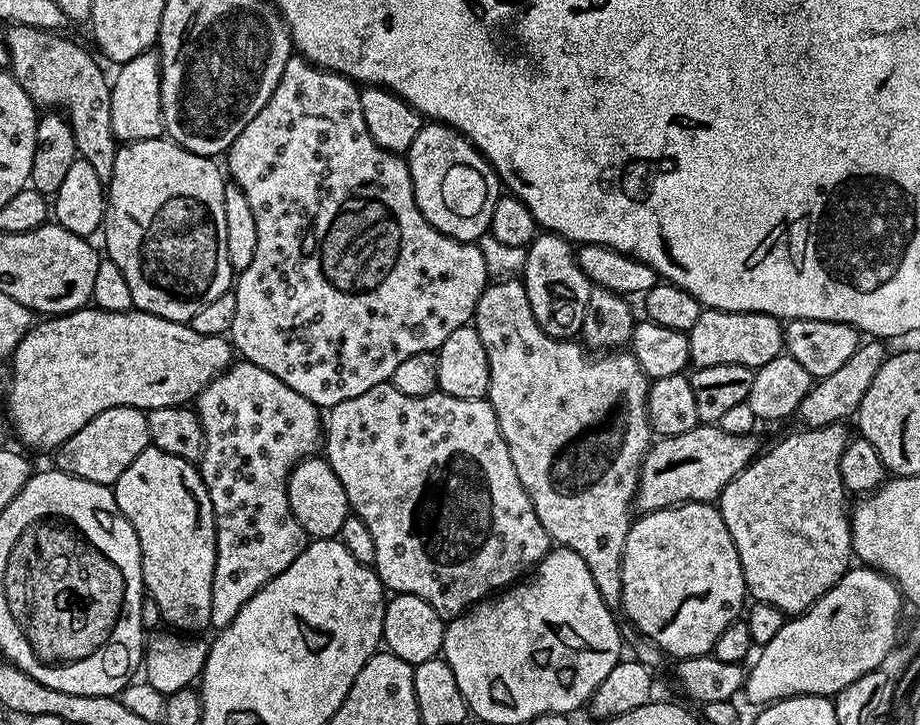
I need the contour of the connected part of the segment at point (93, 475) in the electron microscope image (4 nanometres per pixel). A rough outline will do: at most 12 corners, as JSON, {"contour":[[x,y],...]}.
{"contour":[[143,408],[102,410],[55,467],[115,485],[150,446]]}

